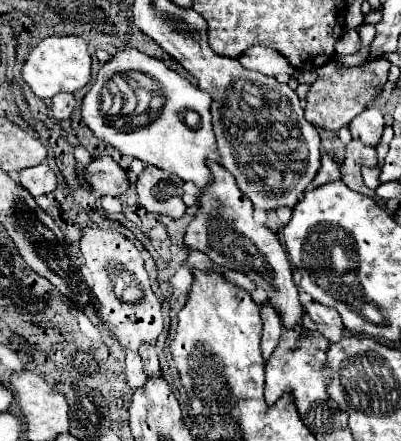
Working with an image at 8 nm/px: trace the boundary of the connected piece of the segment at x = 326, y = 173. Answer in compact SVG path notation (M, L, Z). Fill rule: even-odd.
M323 155L323 157L321 157L319 173L315 175L315 181L313 181L311 185L313 185L313 187L319 187L319 185L323 185L323 183L337 181L339 177L341 177L341 173L339 173L339 165L337 165L333 159L329 159L327 155Z

